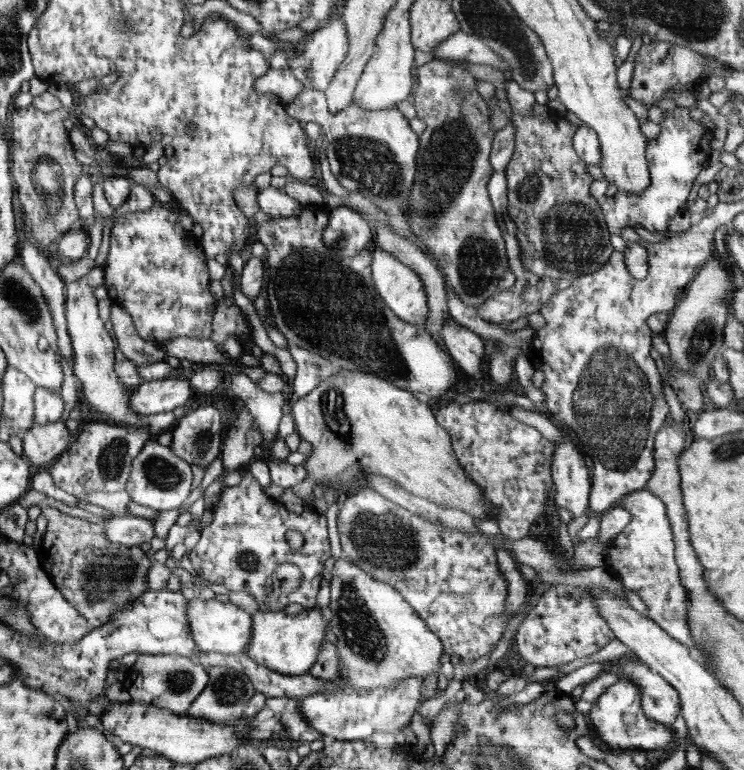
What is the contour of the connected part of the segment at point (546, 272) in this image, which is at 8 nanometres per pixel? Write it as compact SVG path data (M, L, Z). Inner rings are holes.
M514 112L512 122L515 124L515 145L505 170L508 212L518 229L517 236L524 268L541 277L572 281L600 270L608 262L614 247L610 243L611 232L607 227L600 201L590 195L590 184L594 179L586 171L587 164L573 147L573 136L576 134L577 126L567 121L562 113L557 112L552 112L547 117L534 114L520 116Z

